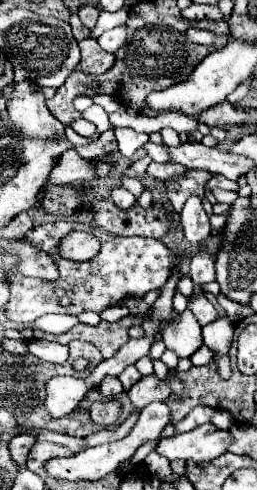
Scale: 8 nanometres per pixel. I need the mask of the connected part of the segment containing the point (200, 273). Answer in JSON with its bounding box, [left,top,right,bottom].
[189,255,216,297]

